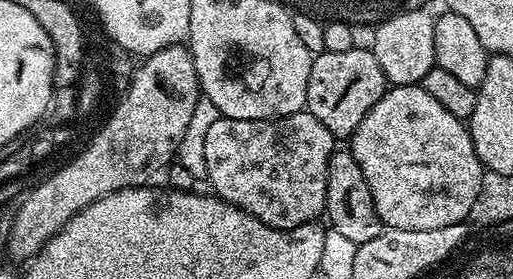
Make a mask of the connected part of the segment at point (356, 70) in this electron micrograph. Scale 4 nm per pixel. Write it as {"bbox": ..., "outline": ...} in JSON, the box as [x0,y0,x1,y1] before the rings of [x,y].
{"bbox":[306,47,385,139],"outline":[[[354,47],[350,51],[325,51],[315,54],[312,58],[310,83],[306,83],[306,99],[308,100],[306,109],[314,115],[314,119],[318,119],[318,123],[322,123],[322,127],[326,127],[326,131],[332,133],[333,137],[348,139],[358,127],[358,123],[366,119],[370,107],[374,107],[374,103],[382,99],[385,91],[384,72],[382,67],[378,67],[378,59],[374,59],[371,48]]]}

